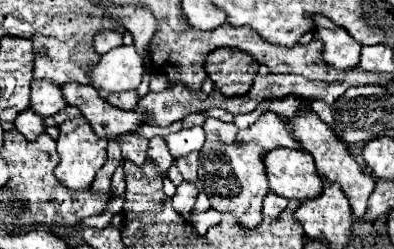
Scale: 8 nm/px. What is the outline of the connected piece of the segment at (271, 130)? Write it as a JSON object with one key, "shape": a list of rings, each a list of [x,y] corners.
{"shape":[[[264,112],[250,128],[238,132],[238,142],[258,142],[266,152],[274,148],[296,148],[302,150],[300,142],[292,136],[290,122],[274,112]]]}

